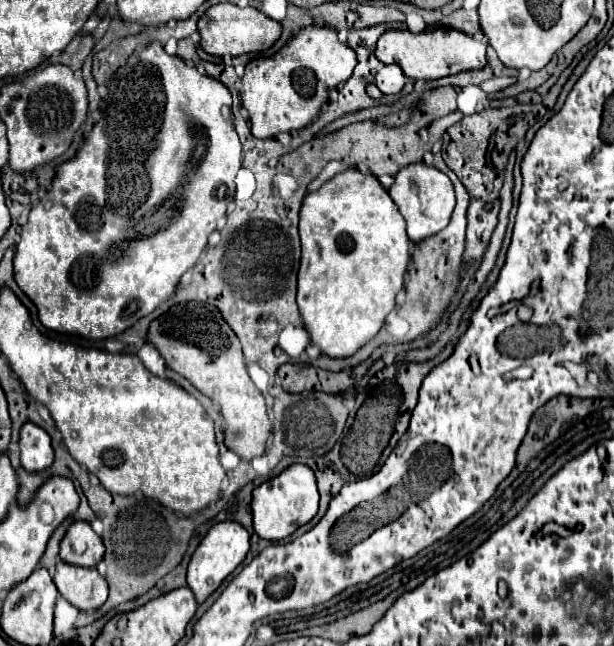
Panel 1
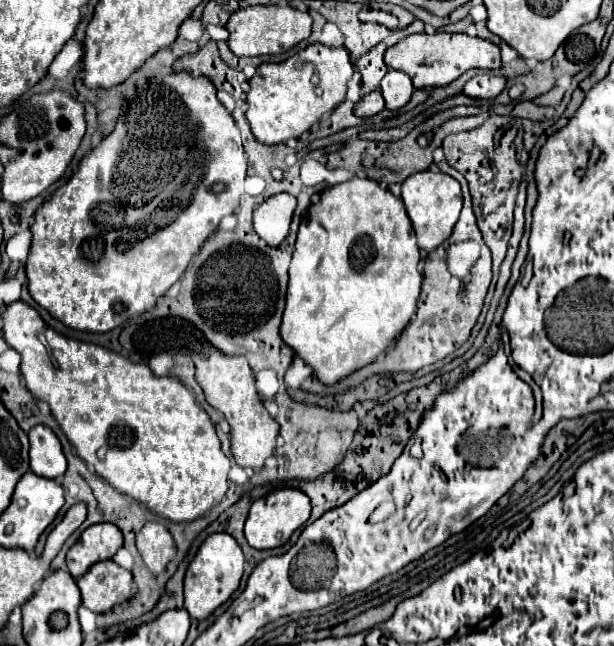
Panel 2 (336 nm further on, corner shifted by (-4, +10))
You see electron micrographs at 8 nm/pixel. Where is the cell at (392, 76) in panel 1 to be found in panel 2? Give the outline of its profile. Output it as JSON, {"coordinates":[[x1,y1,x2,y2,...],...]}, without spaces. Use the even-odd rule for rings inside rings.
{"coordinates":[[388,70,388,74,382,80,380,92,386,100,388,110,400,110,410,100,414,88,412,88,412,82,408,80,408,76,404,76,402,72]]}

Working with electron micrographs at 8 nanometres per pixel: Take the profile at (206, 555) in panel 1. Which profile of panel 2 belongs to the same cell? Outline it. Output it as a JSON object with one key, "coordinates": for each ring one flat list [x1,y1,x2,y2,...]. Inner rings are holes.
{"coordinates":[[218,532,216,536,208,536,194,560,190,562,184,576,184,608,196,620,206,620,220,604,224,604,240,586,240,578,244,572,244,554,232,536,224,536]]}

